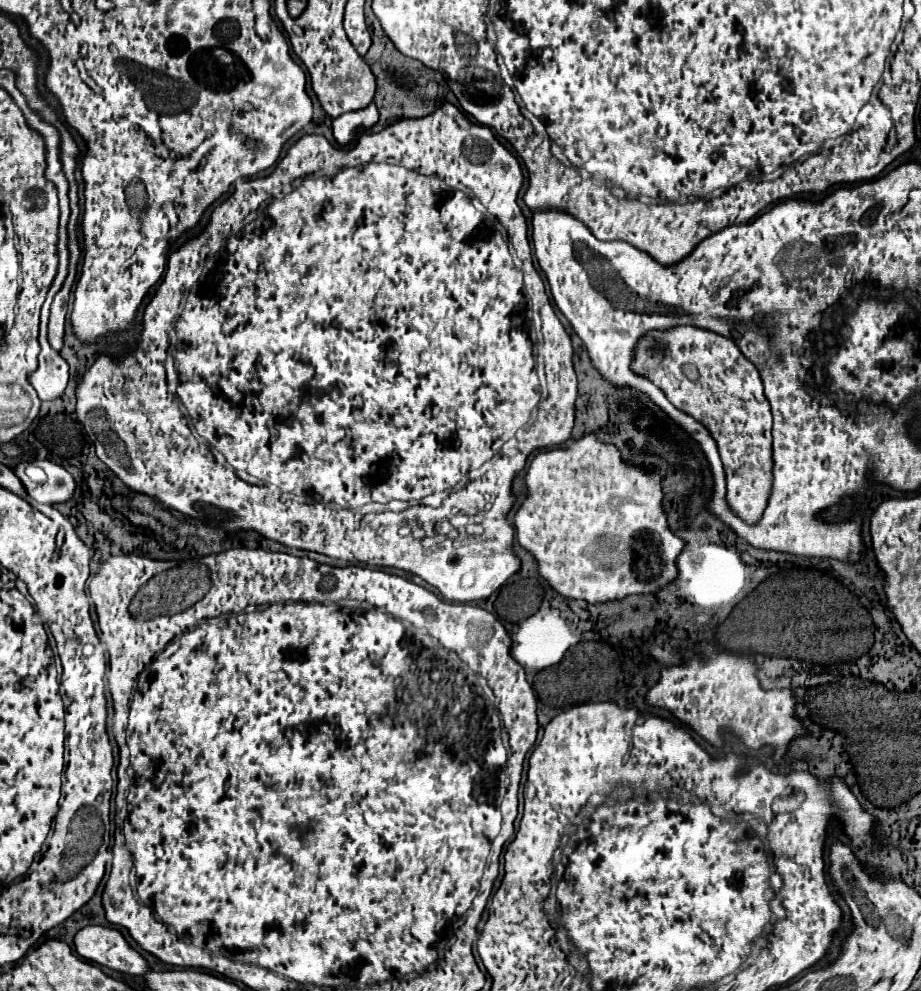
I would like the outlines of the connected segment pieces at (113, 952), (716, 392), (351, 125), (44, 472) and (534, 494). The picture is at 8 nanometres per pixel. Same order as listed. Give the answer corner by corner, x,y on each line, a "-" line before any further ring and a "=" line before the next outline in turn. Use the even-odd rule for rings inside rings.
88,925
80,929
74,937
74,947
80,957
86,961
104,965
108,969
128,973
128,975
144,975
148,973
148,965
122,937
118,929
=
674,327
672,331
654,331
644,335
636,347
636,357
632,363
632,369
648,379
652,383
658,383
662,391
666,391
670,403
674,407
680,407
688,415
692,415
698,421
704,421
704,425
710,429
712,437
718,443
718,451
726,469
726,483
728,483
728,503
730,507
746,521
756,523
760,519
770,487
772,487
772,413
768,399
762,391
762,379
758,375
758,369
742,355
742,351
736,347
736,343
728,337
698,329
698,327
-
694,365
698,369
698,381
690,381
682,367
=
368,105
368,109
364,111
354,111
348,115
340,115
340,119
334,119
332,127
334,127
334,139
340,145
348,145
356,135
368,131
376,121
378,121
378,109
376,105
=
48,459
40,461
20,461
14,467
14,475
24,485
26,493
38,503
58,503
72,497
76,483
74,477
58,463
=
588,433
580,439
576,439
570,447
566,449
552,449
551,451
540,450
536,453
536,457
532,459
526,477
524,477
524,499
520,503
520,509
514,515
514,529
516,529
516,541
520,543
520,547
524,547
536,561
538,565
538,575
540,579
544,579
558,595
566,597
566,599
582,599
586,603
608,603
608,601
620,601
628,595
648,595
648,593
658,593
660,589
664,589
666,585
670,585
676,579
676,559
684,549
684,541
680,537
676,537
670,527
668,527
668,519
662,507
662,485
660,485
660,475
656,471
646,471
638,465
630,465
625,463
618,451
616,445
612,443
600,443
596,433

